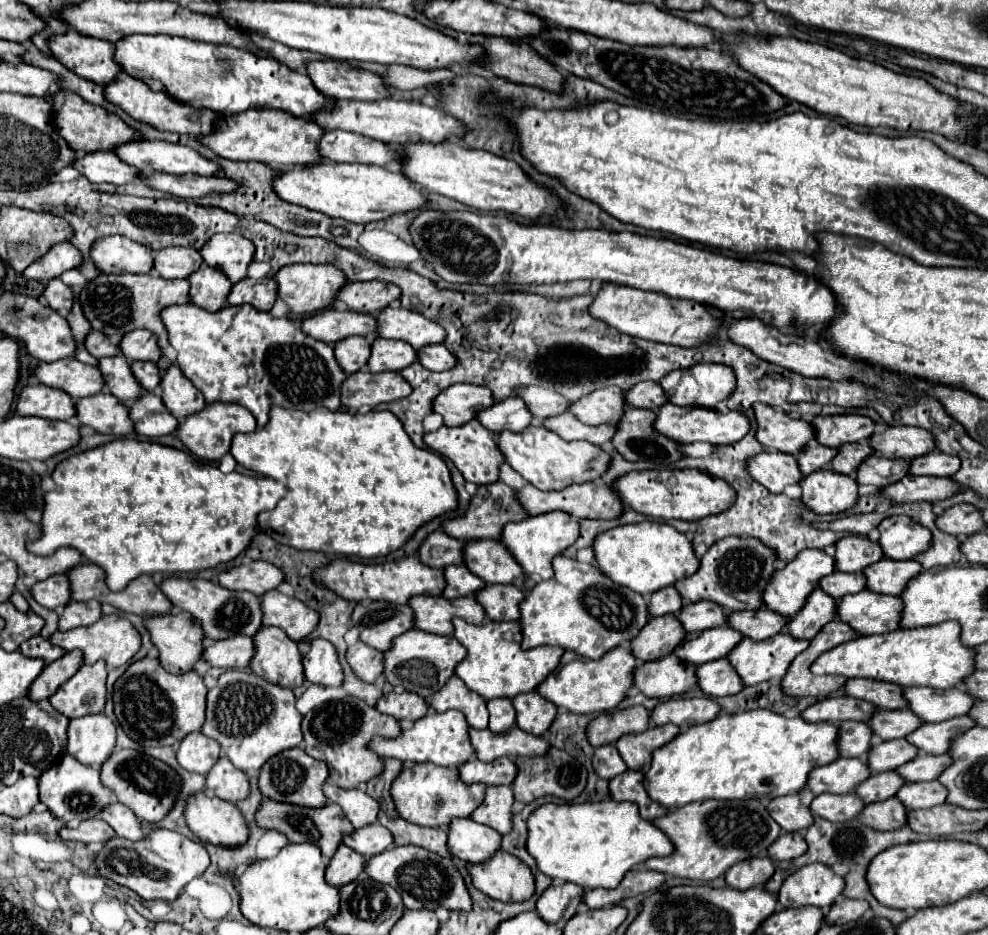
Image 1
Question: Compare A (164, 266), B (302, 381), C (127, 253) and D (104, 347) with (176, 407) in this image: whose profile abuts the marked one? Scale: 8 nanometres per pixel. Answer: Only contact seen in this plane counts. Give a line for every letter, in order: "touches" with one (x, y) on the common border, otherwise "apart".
A: apart
B: touches (192, 383)
C: apart
D: apart

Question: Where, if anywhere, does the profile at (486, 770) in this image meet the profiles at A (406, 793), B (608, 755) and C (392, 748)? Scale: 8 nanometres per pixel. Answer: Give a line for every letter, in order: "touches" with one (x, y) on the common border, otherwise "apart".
A: touches (466, 782)
B: apart
C: touches (465, 761)

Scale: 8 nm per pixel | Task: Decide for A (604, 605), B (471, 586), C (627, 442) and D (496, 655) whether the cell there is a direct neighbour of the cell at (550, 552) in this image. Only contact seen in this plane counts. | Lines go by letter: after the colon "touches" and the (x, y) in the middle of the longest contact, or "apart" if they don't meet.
A: touches (552, 568)
B: apart
C: apart
D: apart

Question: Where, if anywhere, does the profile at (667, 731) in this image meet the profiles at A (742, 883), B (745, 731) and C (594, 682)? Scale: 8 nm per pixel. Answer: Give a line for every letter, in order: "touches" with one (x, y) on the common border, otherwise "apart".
A: apart
B: touches (658, 748)
C: apart

